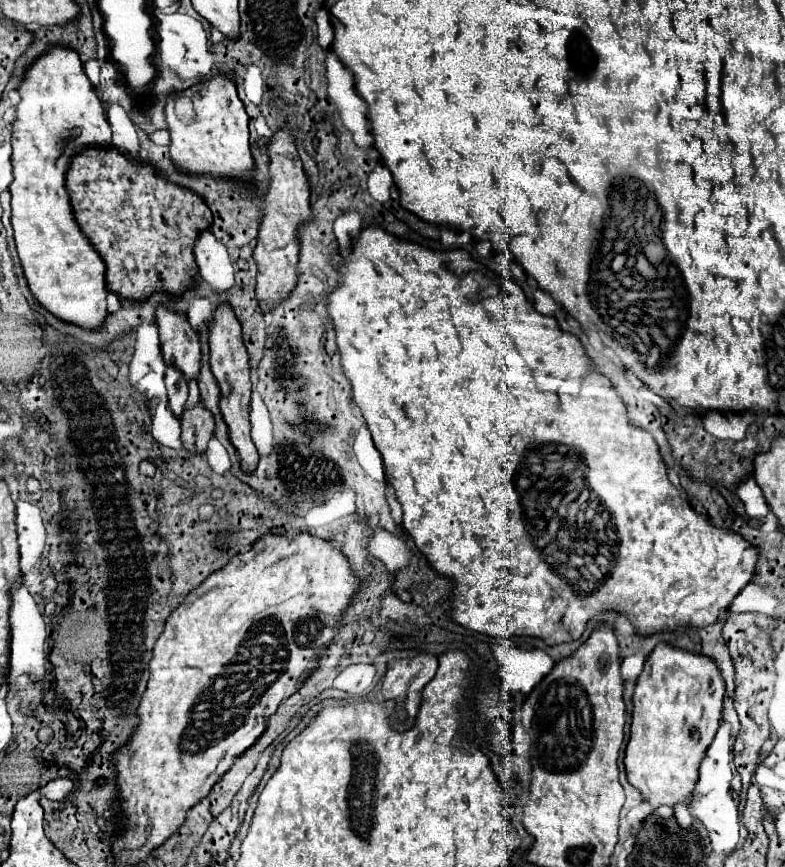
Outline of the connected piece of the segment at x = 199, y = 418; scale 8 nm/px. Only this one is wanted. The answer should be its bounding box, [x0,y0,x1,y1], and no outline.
[181,403,215,455]

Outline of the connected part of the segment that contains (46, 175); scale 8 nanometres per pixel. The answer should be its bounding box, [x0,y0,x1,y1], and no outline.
[11,47,111,329]

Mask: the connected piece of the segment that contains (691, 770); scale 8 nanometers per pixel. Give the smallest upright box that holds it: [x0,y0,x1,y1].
[623,643,725,811]

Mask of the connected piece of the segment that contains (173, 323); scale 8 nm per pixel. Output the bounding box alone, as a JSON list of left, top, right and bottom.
[157,307,201,381]

